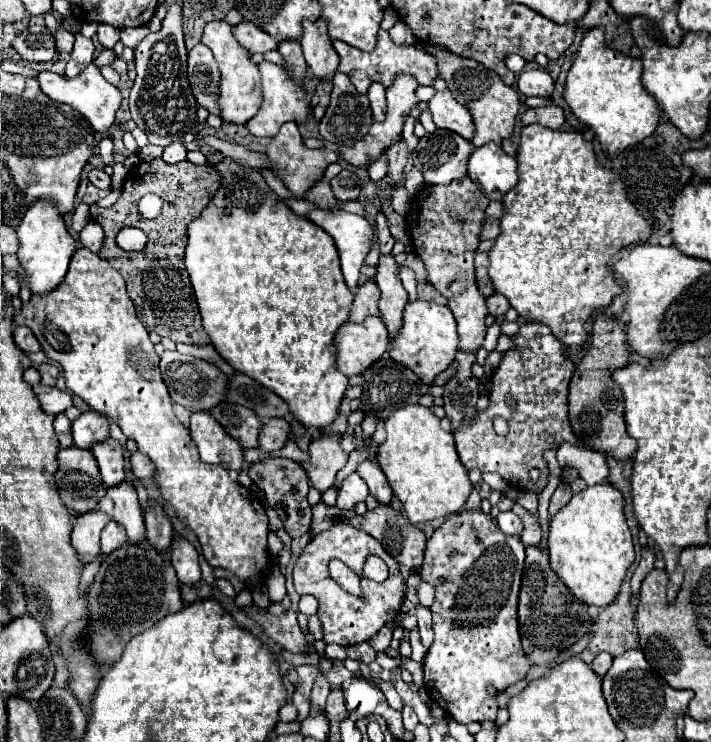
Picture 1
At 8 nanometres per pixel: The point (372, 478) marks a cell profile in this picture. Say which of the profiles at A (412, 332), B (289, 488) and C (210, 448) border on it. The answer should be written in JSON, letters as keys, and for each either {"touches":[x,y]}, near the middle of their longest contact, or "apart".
{"A":"apart","B":"apart","C":"apart"}

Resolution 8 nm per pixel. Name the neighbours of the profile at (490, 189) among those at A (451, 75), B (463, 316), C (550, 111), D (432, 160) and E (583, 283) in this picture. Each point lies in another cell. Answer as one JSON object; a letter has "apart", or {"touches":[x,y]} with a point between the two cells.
{"A":{"touches":[488,142]},"B":{"touches":[478,187]},"C":"apart","D":{"touches":[467,161]},"E":{"touches":[516,182]}}

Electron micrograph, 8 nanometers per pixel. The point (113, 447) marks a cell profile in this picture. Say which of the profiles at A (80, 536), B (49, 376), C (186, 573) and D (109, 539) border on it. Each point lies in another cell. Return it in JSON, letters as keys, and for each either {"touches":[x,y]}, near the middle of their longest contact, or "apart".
{"A":"apart","B":"apart","C":"apart","D":"apart"}

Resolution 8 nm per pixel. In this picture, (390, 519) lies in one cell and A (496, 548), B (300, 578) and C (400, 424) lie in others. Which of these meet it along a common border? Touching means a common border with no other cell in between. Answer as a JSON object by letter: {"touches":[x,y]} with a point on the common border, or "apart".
{"A":{"touches":[424,554]},"B":{"touches":[373,538]},"C":{"touches":[408,519]}}

